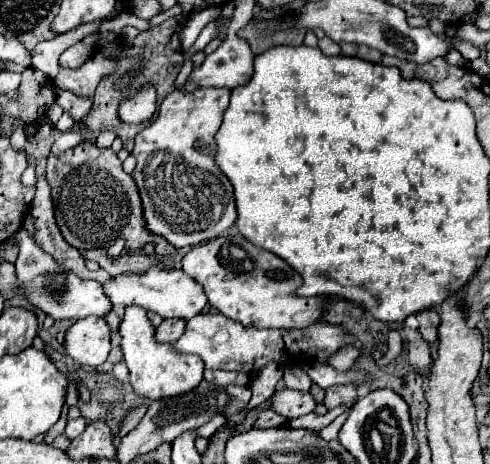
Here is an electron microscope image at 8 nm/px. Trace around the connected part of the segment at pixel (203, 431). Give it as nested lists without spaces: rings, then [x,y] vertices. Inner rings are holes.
[[[215,415],[209,423],[205,423],[203,427],[199,427],[197,431],[199,431],[199,435],[201,435],[201,437],[209,439],[209,435],[213,435],[213,433],[223,425],[223,423],[225,423],[225,417],[223,417],[223,415]]]

